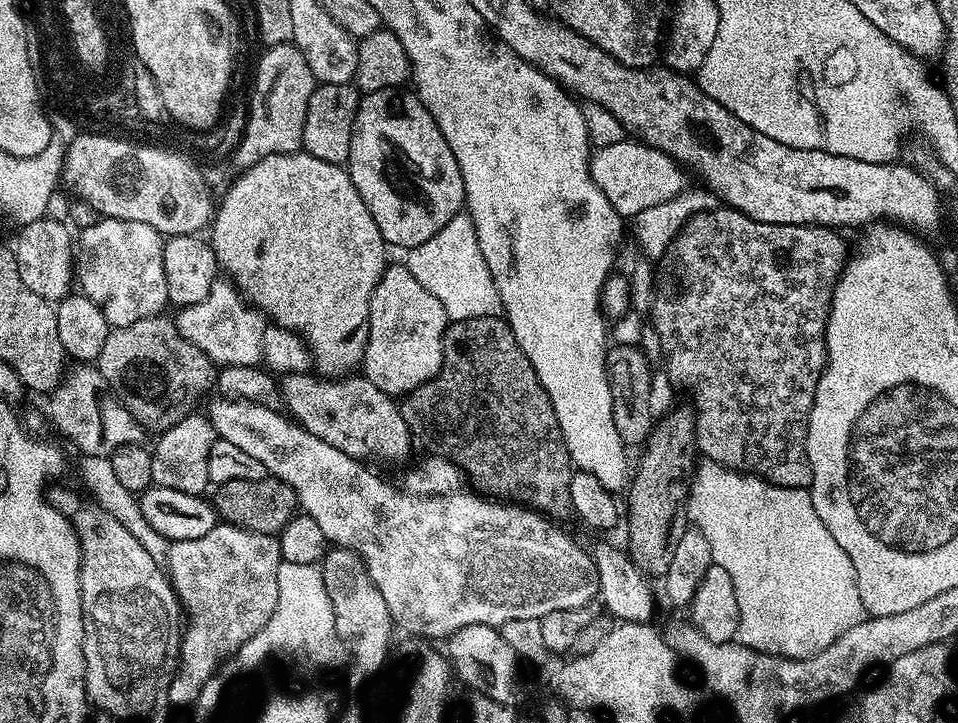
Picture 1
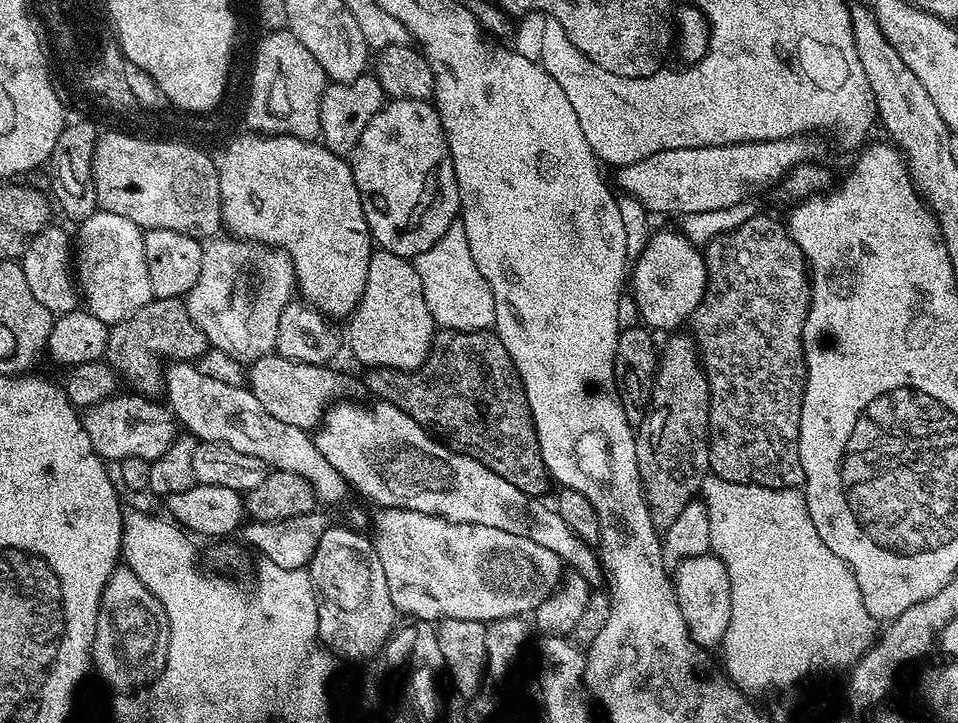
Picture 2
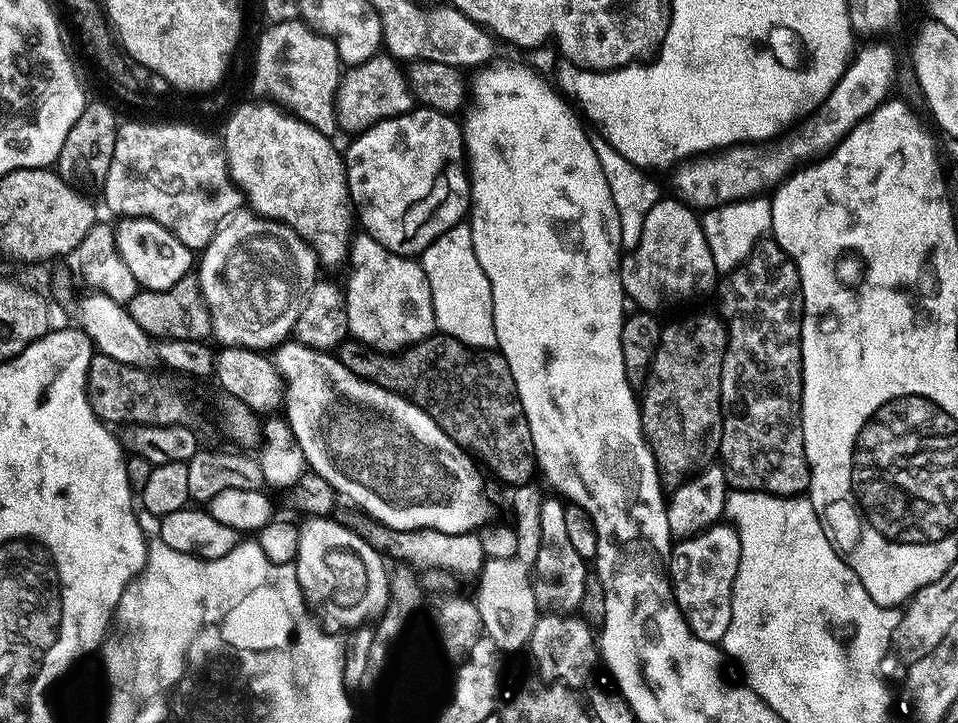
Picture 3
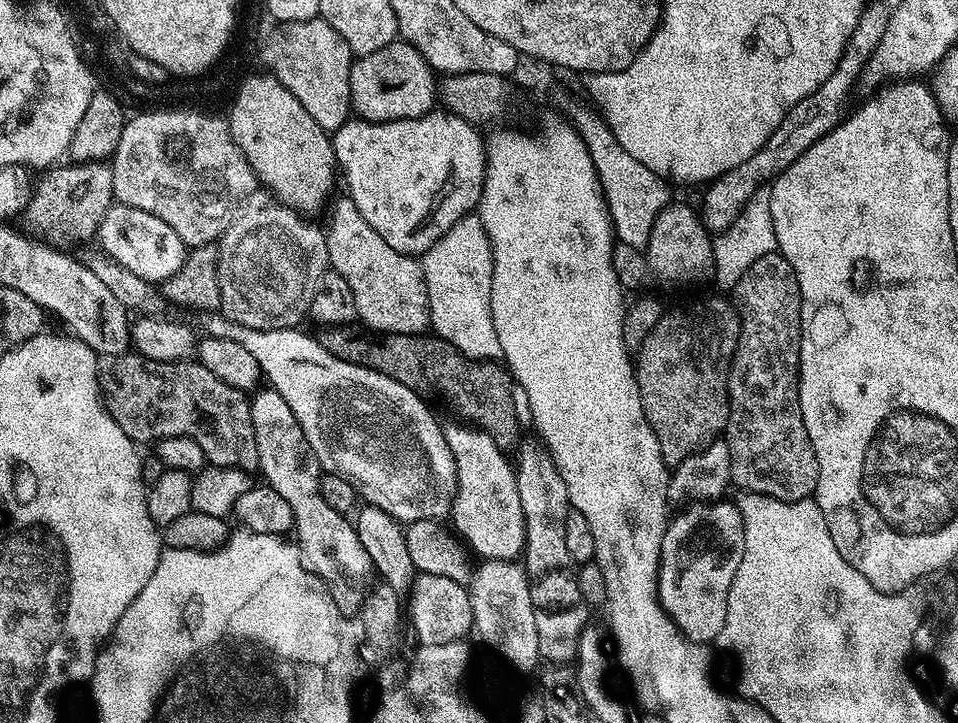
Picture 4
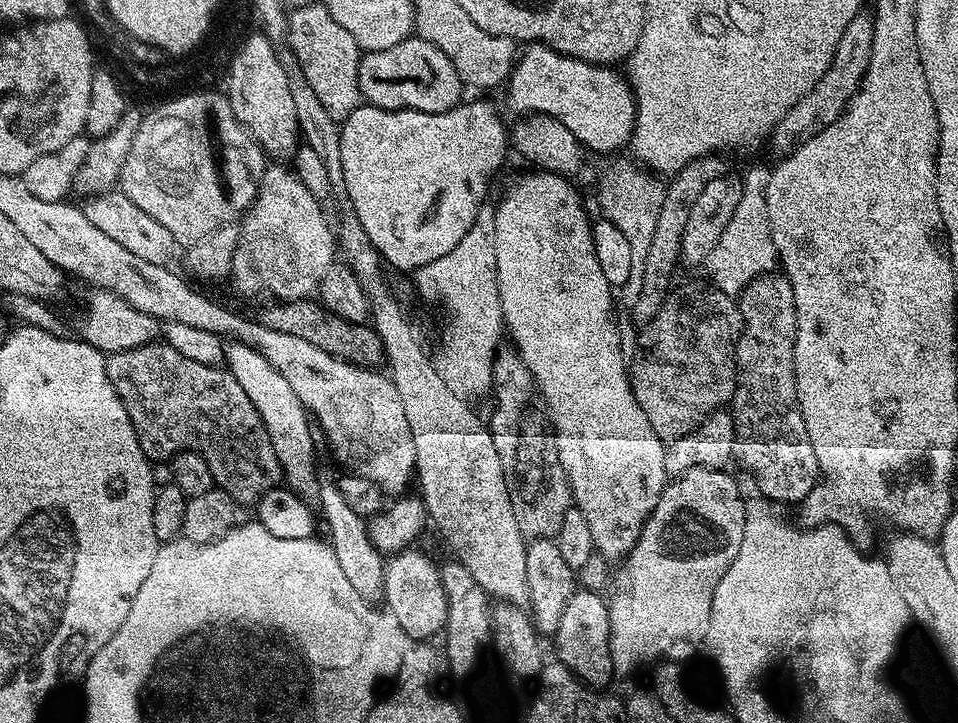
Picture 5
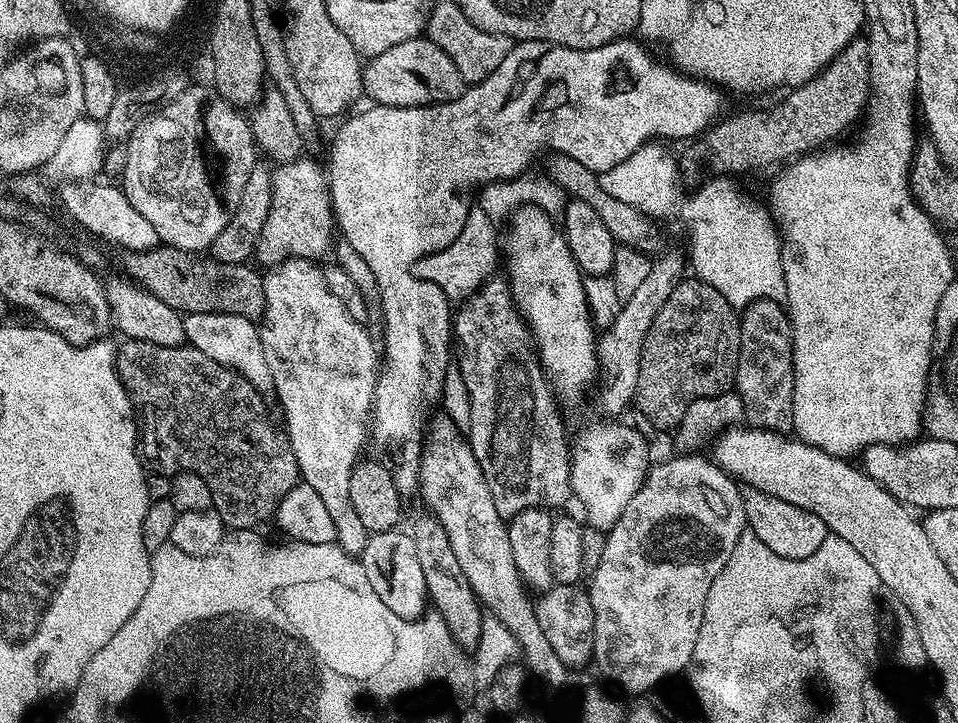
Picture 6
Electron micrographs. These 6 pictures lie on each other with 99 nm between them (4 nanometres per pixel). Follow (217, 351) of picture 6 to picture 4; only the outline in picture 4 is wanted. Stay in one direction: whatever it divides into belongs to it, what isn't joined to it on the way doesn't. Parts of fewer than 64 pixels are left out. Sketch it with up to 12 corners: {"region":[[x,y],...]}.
{"region":[[271,386],[251,397],[258,472],[294,510],[302,566],[345,614],[374,584],[353,521]]}

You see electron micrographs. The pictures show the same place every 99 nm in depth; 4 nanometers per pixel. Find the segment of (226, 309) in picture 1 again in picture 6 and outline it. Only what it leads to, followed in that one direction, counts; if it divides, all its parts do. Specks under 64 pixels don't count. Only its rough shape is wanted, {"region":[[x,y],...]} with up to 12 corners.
{"region":[[272,172],[258,252],[316,262],[334,244],[325,177]]}

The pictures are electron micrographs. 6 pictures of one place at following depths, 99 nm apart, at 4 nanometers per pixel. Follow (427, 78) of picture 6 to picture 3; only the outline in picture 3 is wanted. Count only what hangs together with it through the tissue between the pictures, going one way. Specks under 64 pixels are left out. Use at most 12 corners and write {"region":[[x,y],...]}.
{"region":[[387,54],[351,65],[336,126],[359,134],[411,112],[412,89]]}

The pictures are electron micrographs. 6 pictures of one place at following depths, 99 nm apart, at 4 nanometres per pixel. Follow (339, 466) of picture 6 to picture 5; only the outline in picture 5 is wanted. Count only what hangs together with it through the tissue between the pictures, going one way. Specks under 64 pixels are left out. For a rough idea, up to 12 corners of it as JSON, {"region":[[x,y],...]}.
{"region":[[321,483],[320,514],[350,586],[384,588],[383,555],[367,521],[335,484]]}

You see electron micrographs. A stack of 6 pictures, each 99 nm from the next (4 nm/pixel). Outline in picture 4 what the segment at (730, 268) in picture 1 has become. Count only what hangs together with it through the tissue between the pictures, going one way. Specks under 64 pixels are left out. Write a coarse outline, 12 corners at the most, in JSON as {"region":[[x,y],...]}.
{"region":[[773,250],[731,299],[730,480],[784,503],[818,462],[800,409],[800,291]]}

